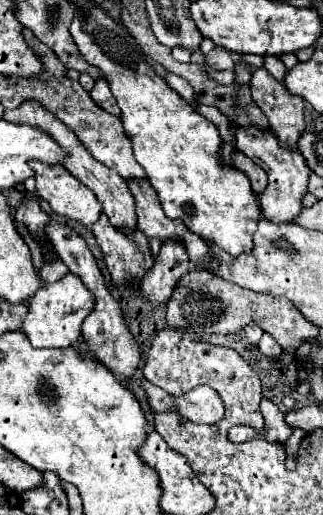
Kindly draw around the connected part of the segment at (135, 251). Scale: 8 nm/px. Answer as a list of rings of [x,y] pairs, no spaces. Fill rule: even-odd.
[[[104,214],[92,226],[92,232],[102,248],[104,262],[112,276],[112,286],[132,286],[136,292],[148,268],[154,264],[148,240],[142,236],[142,232],[124,236],[108,222]]]

